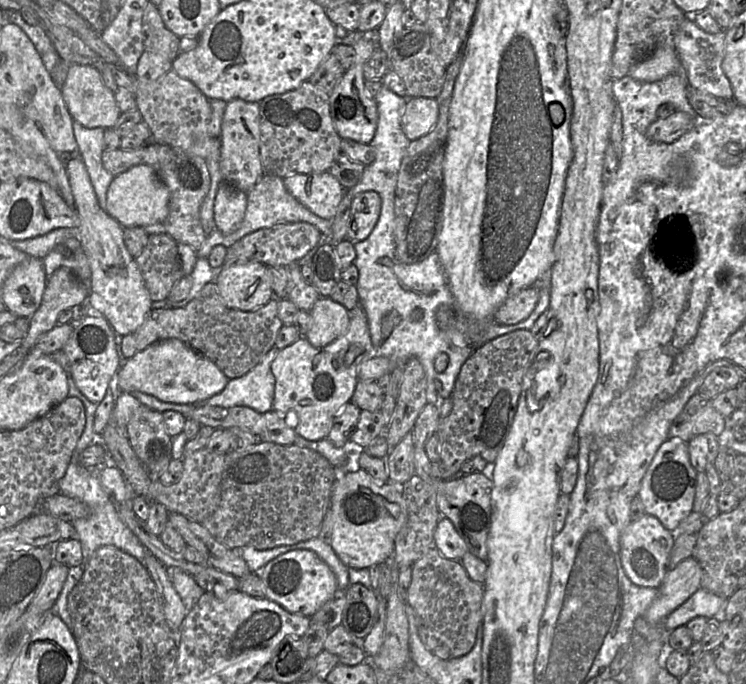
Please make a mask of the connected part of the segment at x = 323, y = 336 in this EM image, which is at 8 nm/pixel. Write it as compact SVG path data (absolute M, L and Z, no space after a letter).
M320 297L309 314L312 322L305 338L315 348L327 346L348 330L349 311L330 297Z

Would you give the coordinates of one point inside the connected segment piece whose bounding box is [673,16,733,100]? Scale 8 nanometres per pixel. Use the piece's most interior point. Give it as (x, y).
(701, 54)

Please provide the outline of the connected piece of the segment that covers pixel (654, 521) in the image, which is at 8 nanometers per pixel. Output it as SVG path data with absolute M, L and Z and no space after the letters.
M645 514L636 521L631 521L620 536L620 558L627 577L637 586L658 589L669 570L670 552L674 545L675 536L666 529L656 517Z

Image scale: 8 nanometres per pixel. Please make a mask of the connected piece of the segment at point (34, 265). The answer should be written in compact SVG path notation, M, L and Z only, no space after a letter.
M27 258L7 277L2 303L19 317L31 318L41 305L47 280L43 259Z

